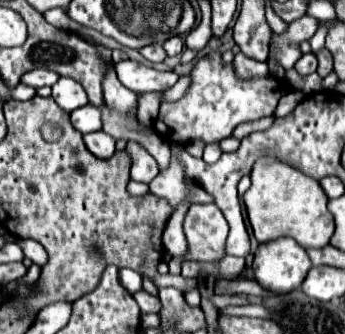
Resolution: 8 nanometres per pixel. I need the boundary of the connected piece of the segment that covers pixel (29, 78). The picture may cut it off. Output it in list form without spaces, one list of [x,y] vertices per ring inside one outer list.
[[[34,69],[34,71],[28,71],[22,75],[22,83],[30,85],[34,89],[40,89],[44,85],[54,85],[58,79],[60,79],[60,75],[56,75],[54,71],[48,71],[48,69]]]

